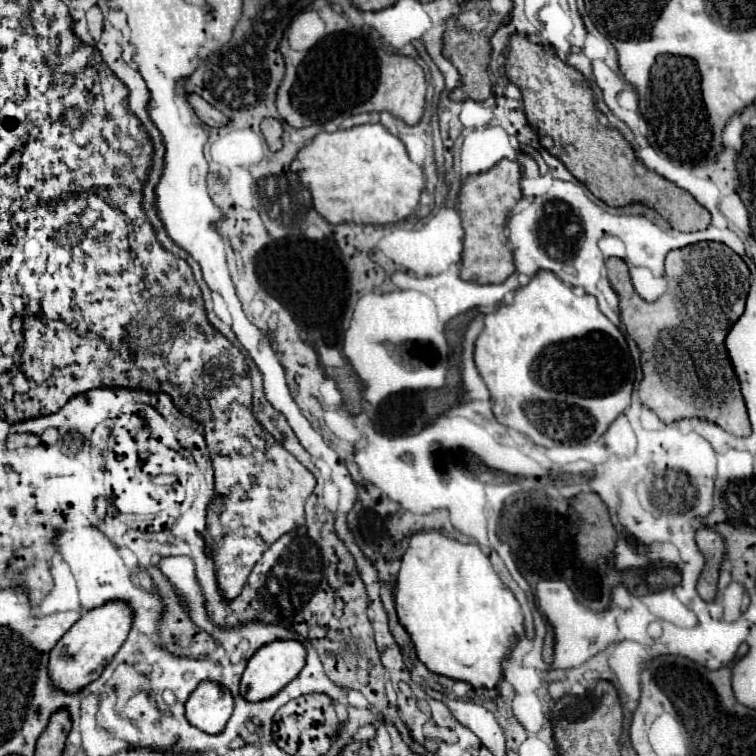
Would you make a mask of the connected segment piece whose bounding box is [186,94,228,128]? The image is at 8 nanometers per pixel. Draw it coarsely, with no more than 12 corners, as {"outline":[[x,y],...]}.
{"outline":[[188,94],[190,106],[206,126],[228,124],[220,110],[202,96]]}

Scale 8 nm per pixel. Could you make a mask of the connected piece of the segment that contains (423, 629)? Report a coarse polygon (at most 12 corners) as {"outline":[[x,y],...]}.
{"outline":[[412,534],[396,612],[434,674],[496,688],[524,634],[478,544]]}

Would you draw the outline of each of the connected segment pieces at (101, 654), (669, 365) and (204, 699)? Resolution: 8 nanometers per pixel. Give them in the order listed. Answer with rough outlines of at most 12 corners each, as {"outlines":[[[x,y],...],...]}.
{"outlines":[[[124,602],[88,610],[54,646],[50,684],[78,694],[124,644]],[[714,241],[672,250],[644,302],[606,262],[664,424],[752,430],[724,348],[750,272]],[[202,682],[186,702],[186,718],[220,734],[232,716],[232,696]]]}

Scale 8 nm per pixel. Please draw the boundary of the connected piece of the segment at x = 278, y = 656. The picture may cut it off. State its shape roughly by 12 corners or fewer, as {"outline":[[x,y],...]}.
{"outline":[[278,640],[248,660],[242,698],[276,696],[304,668],[302,642]]}

